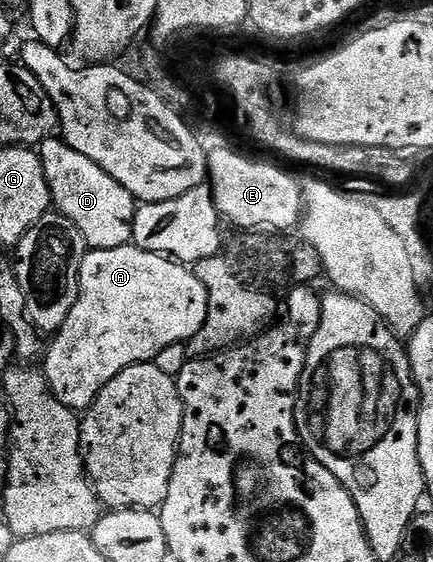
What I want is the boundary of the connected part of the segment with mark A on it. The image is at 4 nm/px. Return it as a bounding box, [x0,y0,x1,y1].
[41,243,209,410]

